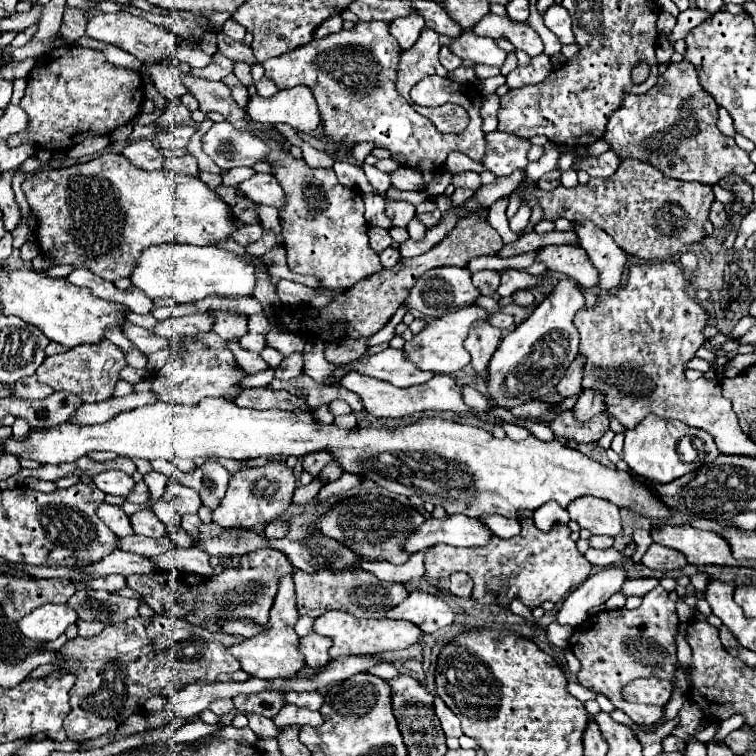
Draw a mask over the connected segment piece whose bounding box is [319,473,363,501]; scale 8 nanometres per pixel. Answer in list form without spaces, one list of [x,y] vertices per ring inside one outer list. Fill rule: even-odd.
[[[343,473],[337,481],[327,483],[327,485],[319,491],[319,501],[327,501],[327,499],[331,499],[331,497],[335,497],[335,495],[341,495],[341,493],[345,493],[345,491],[357,487],[361,481],[363,481],[363,479],[361,479],[359,475]]]

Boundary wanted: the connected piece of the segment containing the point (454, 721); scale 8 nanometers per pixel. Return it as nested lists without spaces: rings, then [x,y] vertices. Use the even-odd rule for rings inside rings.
[[[435,697],[435,713],[437,713],[437,717],[441,721],[441,729],[447,737],[461,737],[463,735],[457,715],[443,703],[441,697]]]

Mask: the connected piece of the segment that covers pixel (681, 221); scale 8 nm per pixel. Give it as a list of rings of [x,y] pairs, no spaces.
[[[623,159],[619,169],[607,179],[593,177],[587,185],[577,185],[573,189],[559,185],[551,191],[543,191],[535,187],[521,193],[521,199],[521,205],[527,205],[529,209],[539,205],[545,221],[557,221],[559,217],[565,217],[571,223],[591,219],[597,227],[607,231],[621,249],[645,261],[671,259],[701,241],[705,235],[703,223],[715,201],[709,185],[665,177],[657,173],[653,165],[643,165],[633,159]]]

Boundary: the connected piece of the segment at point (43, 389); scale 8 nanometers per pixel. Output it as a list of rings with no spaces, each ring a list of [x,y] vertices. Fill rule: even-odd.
[[[37,375],[31,377],[21,377],[21,381],[17,381],[11,387],[11,397],[17,399],[45,399],[53,393],[53,389],[49,389],[47,385],[43,385]]]

